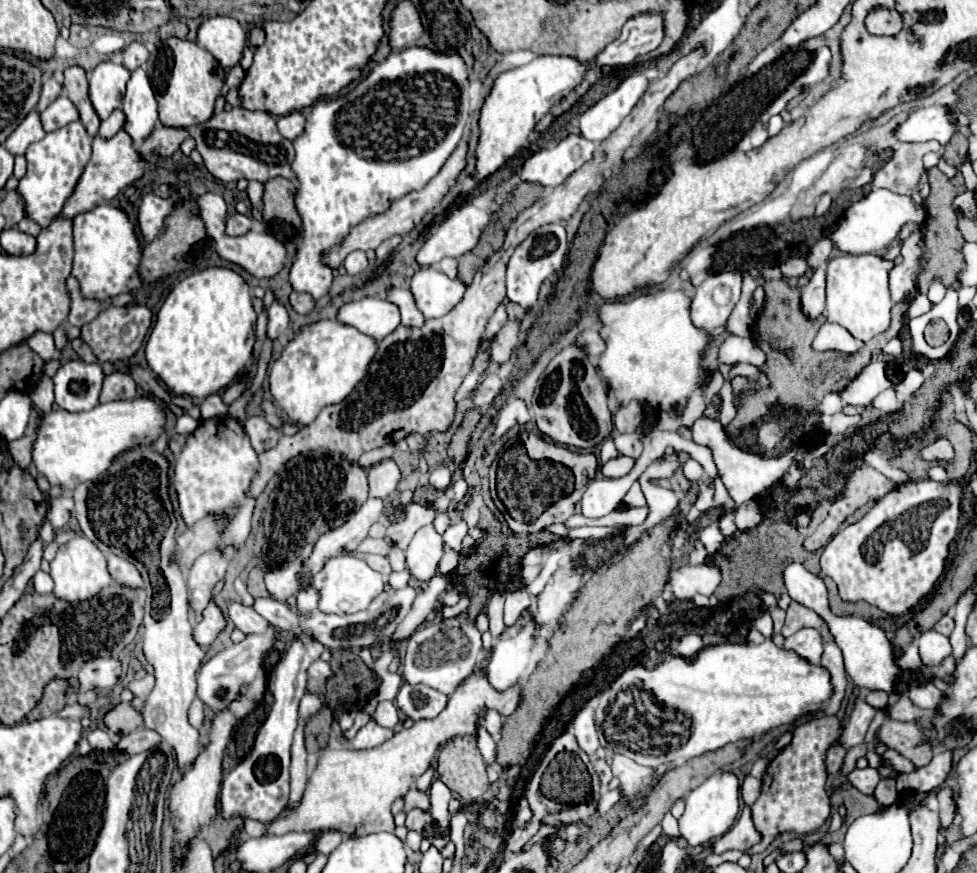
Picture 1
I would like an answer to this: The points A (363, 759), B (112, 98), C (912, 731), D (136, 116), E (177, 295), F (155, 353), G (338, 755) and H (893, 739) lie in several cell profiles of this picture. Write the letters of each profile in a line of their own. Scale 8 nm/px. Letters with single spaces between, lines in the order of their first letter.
A G
B
C H
D
E F

